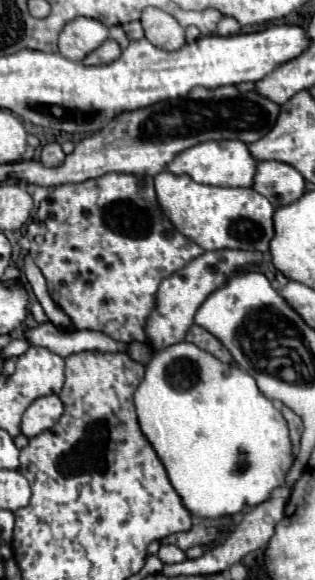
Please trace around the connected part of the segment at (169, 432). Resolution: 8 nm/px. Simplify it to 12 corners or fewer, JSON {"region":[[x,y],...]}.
{"region":[[156,350],[140,428],[184,508],[236,516],[294,464],[256,380]]}

